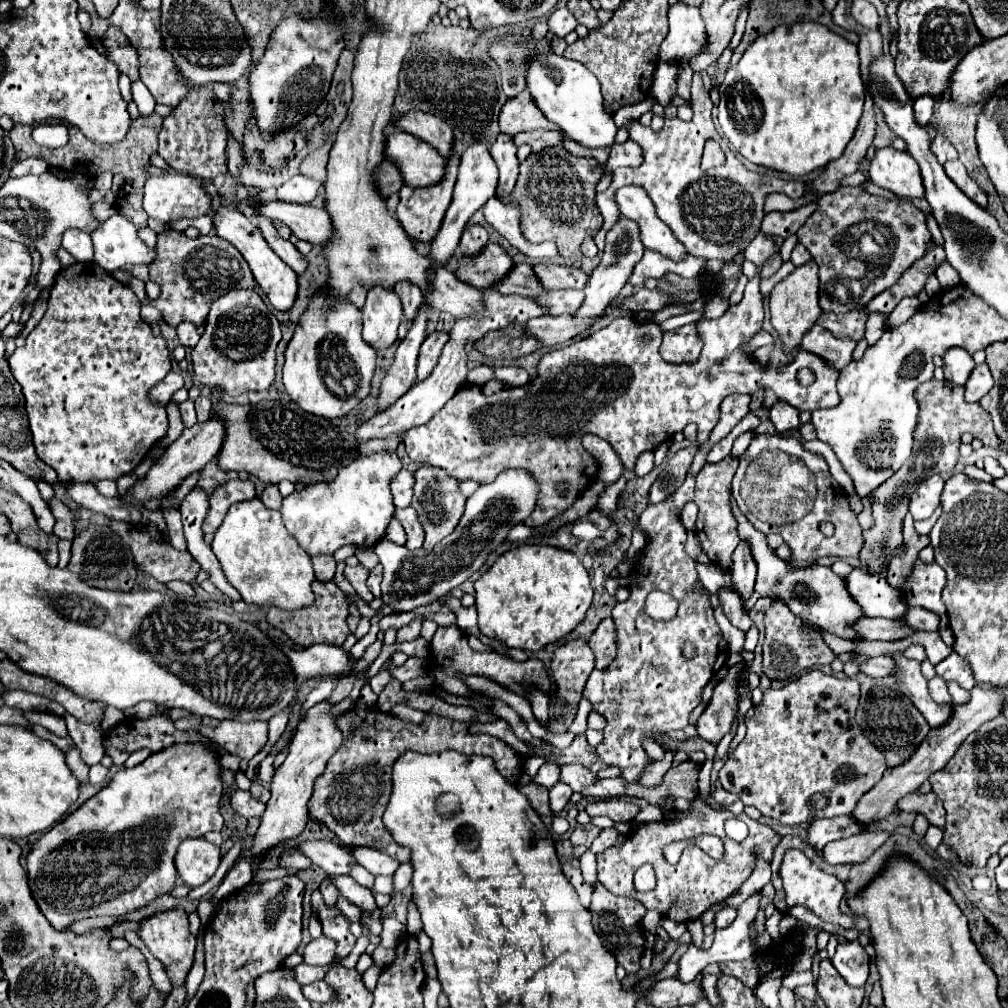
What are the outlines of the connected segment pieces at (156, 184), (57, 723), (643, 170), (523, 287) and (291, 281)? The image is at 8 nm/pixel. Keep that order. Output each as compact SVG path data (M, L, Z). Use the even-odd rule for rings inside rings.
M165 172L163 176L151 176L145 182L145 198L143 208L145 212L161 222L175 222L179 218L197 218L211 210L213 196L205 190L203 182L199 178L177 174L177 172Z
M27 712L25 716L27 716L27 720L31 724L41 724L41 726L45 726L49 732L53 732L57 736L67 736L67 728L65 728L65 722L61 720L61 716L47 714L47 712Z
M693 74L689 104L693 110L693 118L689 122L681 122L679 118L665 120L665 126L661 128L661 132L653 132L651 128L639 122L625 124L629 138L643 148L643 164L639 168L617 168L613 174L611 186L605 192L597 194L597 208L603 216L603 226L595 236L595 244L599 250L603 250L605 234L619 218L619 208L613 194L623 184L641 186L647 192L647 196L651 196L657 216L671 228L673 236L687 248L691 256L697 256L703 260L711 260L711 258L733 260L735 254L743 252L747 244L761 230L761 222L765 218L763 204L769 194L781 192L793 200L803 196L805 192L803 182L799 180L787 182L777 176L767 176L767 174L763 176L759 172L751 172L741 164L737 154L729 150L727 140L721 138L715 130L715 124L711 118L713 102L709 98L709 92L703 86L701 74ZM709 138L721 144L727 156L727 162L721 168L703 172L699 164L701 164L703 144Z
M515 264L515 268L499 282L493 286L493 290L501 294L519 294L519 296L529 296L535 298L543 290L539 284L533 266L529 264Z
M221 206L219 212L213 216L215 222L215 234L227 242L231 242L247 260L247 264L251 266L251 272L259 284L259 288L265 292L265 296L269 298L269 302L273 304L275 310L287 312L291 310L295 298L297 298L297 274L283 262L279 260L279 256L275 256L275 252L271 252L271 248L267 246L267 242L263 240L261 232L257 226L251 224L251 220L247 216L243 216L235 206Z

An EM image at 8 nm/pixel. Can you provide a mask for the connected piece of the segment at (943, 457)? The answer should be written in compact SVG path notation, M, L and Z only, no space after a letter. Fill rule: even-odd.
M933 378L915 390L915 398L919 400L919 420L915 426L913 454L893 478L889 478L879 488L875 488L875 492L869 494L875 524L871 530L863 530L865 542L859 552L859 562L861 566L867 568L869 574L883 574L887 568L885 558L889 558L903 544L903 532L901 532L903 518L909 508L909 498L923 480L923 476L927 478L933 474L945 474L955 468L959 460L959 444L963 432L971 432L975 438L981 438L981 442L987 444L987 448L999 446L999 438L995 436L991 416L981 408L981 404L969 404L963 400L963 386L951 384L947 380L939 382ZM921 398L925 398L923 404Z

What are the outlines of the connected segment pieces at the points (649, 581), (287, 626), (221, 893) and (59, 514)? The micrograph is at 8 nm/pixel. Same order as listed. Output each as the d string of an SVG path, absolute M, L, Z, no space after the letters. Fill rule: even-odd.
M695 474L687 476L685 484L671 496L671 500L647 506L639 518L639 528L647 532L647 546L639 554L641 566L633 570L633 578L637 584L629 586L631 596L627 602L621 602L613 608L613 622L615 622L615 642L617 642L617 658L611 662L609 670L593 670L589 676L589 682L585 686L583 696L587 696L593 704L593 710L605 716L607 728L605 728L605 740L599 744L597 752L599 756L609 764L609 766L619 766L621 776L627 782L637 782L641 776L649 756L641 748L641 738L647 736L651 738L653 730L669 732L669 730L683 730L689 724L689 714L693 712L695 706L701 702L701 692L707 686L707 682L717 674L717 670L725 664L727 656L719 656L723 646L723 638L719 632L719 626L713 618L713 606L707 596L695 594L693 582L697 580L697 570L695 570L695 560L685 552L685 542L687 542L687 532L681 522L681 510L687 502L693 500L695 492ZM651 590L661 590L671 594L679 602L679 612L673 620L669 622L657 622L645 614L645 598ZM685 642L693 642L697 646L697 656L691 660L685 660L681 656L681 646Z
M315 580L315 604L309 608L301 608L295 612L285 612L279 608L269 608L267 622L279 630L283 630L295 644L309 648L313 644L333 644L341 646L345 638L349 636L349 626L347 626L347 616L349 616L349 602L345 594L333 584L333 582L319 582Z
M238 860L226 874L225 879L214 893L213 897L222 900L242 889L252 879L252 868L246 860Z
M57 498L49 500L49 508L57 518L57 524L55 524L55 530L53 530L55 536L59 536L63 540L73 540L73 536L75 536L75 514L73 514L73 510L69 510Z

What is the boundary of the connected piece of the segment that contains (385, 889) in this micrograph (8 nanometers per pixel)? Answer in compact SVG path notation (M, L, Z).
M377 876L372 891L382 894L392 893L393 876Z

